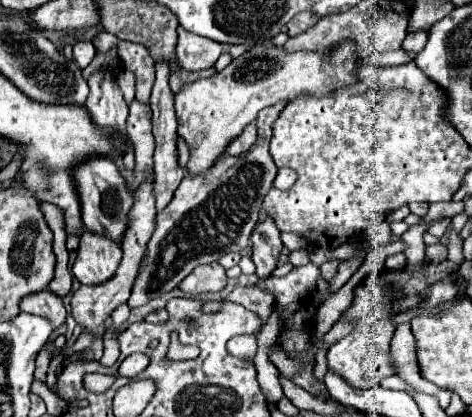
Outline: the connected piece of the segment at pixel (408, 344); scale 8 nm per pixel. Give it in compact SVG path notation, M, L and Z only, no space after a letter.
M399 324L393 340L391 340L391 356L397 364L397 376L401 376L407 384L411 384L417 392L425 392L425 394L433 394L439 400L449 400L449 394L437 386L433 386L431 382L427 382L425 378L421 378L419 374L419 366L417 366L417 344L415 338L411 334L411 326L409 324Z

